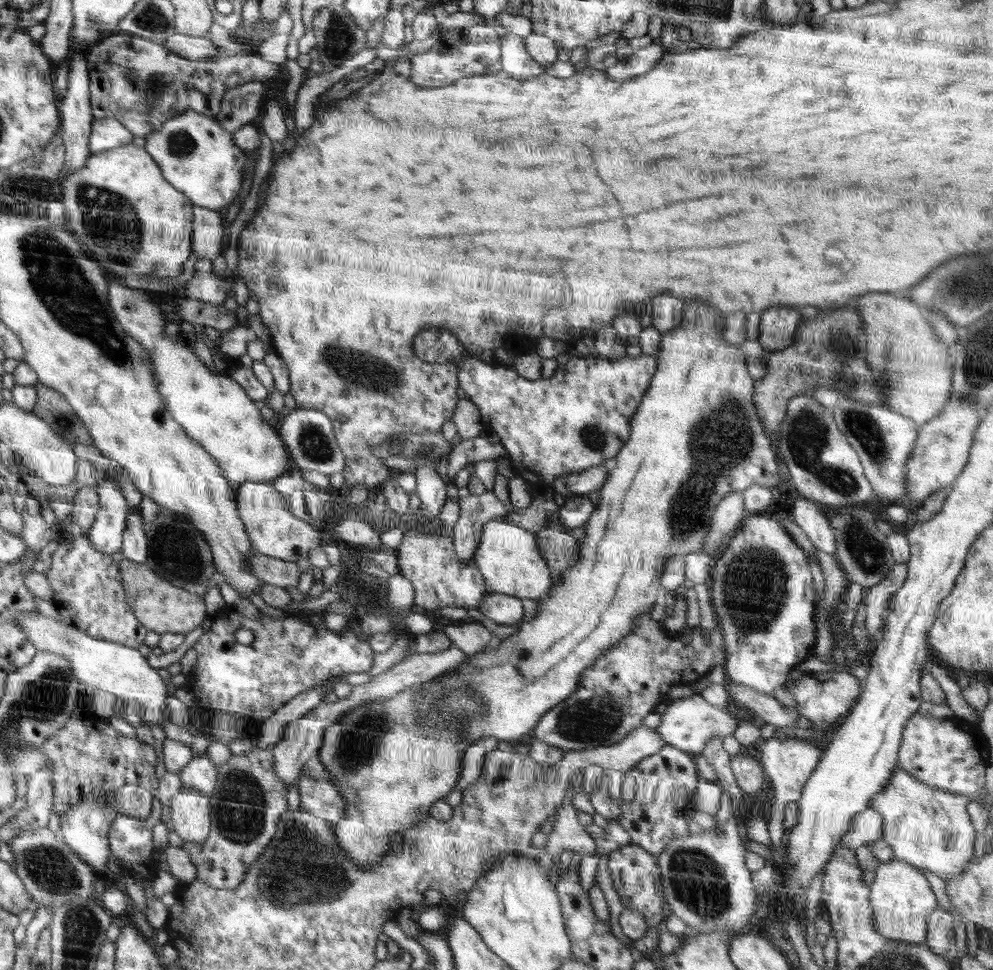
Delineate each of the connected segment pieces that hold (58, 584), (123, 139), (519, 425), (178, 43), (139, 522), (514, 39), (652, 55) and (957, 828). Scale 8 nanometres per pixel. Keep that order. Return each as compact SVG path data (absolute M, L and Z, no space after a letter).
M87 537L61 539L52 556L51 568L44 574L52 587L50 602L66 624L88 636L116 641L130 648L138 648L145 642L148 629L128 604L119 564L107 553L96 551Z
M114 118L94 120L89 138L92 153L104 152L133 142L134 136L123 124Z
M428 330L414 338L414 354L434 365L450 362L457 365L458 386L479 410L482 422L500 438L511 466L524 478L542 478L554 482L565 474L582 472L590 467L610 463L628 442L630 423L657 369L657 355L625 356L618 360L596 354L596 358L573 357L560 363L551 377L536 380L520 376L513 368L485 363L479 356L469 355L467 348L450 332Z
M172 34L170 38L164 40L164 47L170 52L187 58L188 60L203 60L208 62L221 54L218 48L209 38L198 38L196 36L186 36L184 34Z
M139 507L131 510L127 518L121 552L127 560L136 563L144 563L144 560L146 560L148 542L146 542L144 522Z
M509 32L501 38L501 72L516 80L532 79L545 73L524 46L524 38Z
M650 44L645 48L635 51L626 60L618 61L616 66L607 68L605 73L610 79L616 80L616 82L641 76L652 70L666 52L668 52L667 49L662 45Z
M898 765L887 787L872 797L869 808L882 815L881 839L891 845L894 859L951 879L961 875L972 861L976 832L967 811L971 797L938 790L916 780Z

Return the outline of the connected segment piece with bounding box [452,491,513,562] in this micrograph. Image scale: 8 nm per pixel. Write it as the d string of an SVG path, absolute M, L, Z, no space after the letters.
M492 491L470 494L458 499L459 518L452 530L452 544L456 556L466 562L474 559L478 550L482 528L488 522L504 518L513 512L510 502L499 502Z

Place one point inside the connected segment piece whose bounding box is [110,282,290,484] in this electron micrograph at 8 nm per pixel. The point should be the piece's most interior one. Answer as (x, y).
(213, 409)

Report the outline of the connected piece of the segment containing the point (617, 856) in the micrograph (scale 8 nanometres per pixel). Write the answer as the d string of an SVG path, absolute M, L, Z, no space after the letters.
M629 844L609 853L608 870L610 870L612 886L618 892L623 906L641 912L648 927L660 927L666 917L663 915L665 900L658 859L638 845Z

